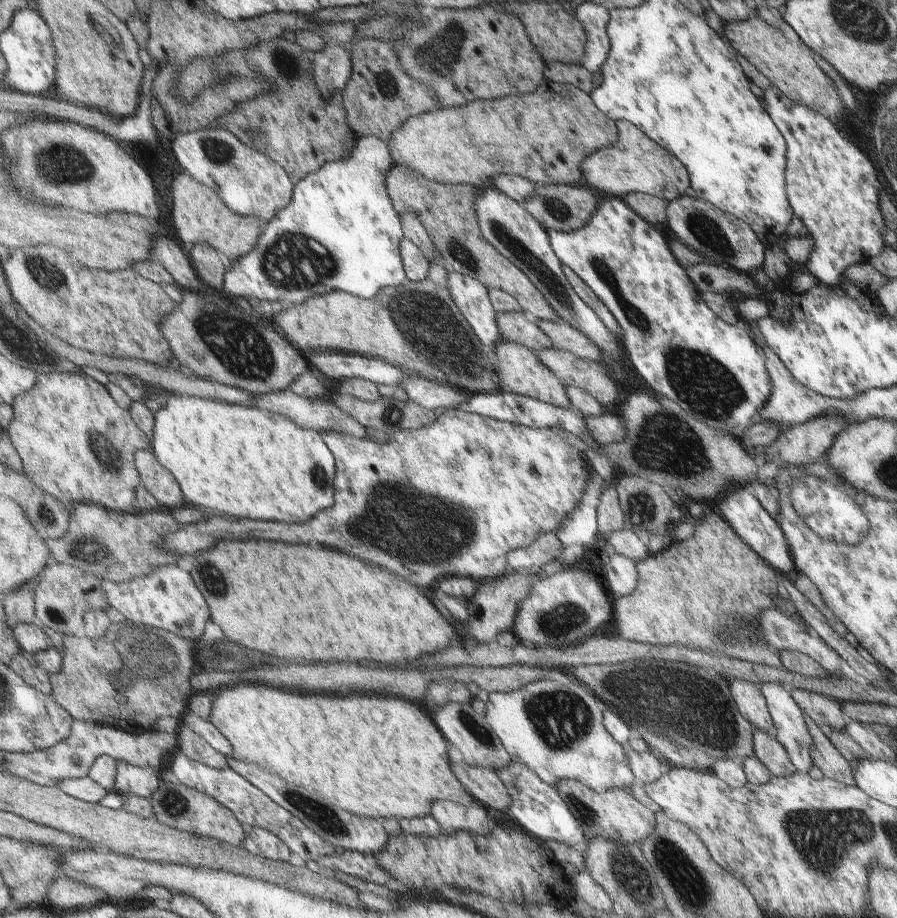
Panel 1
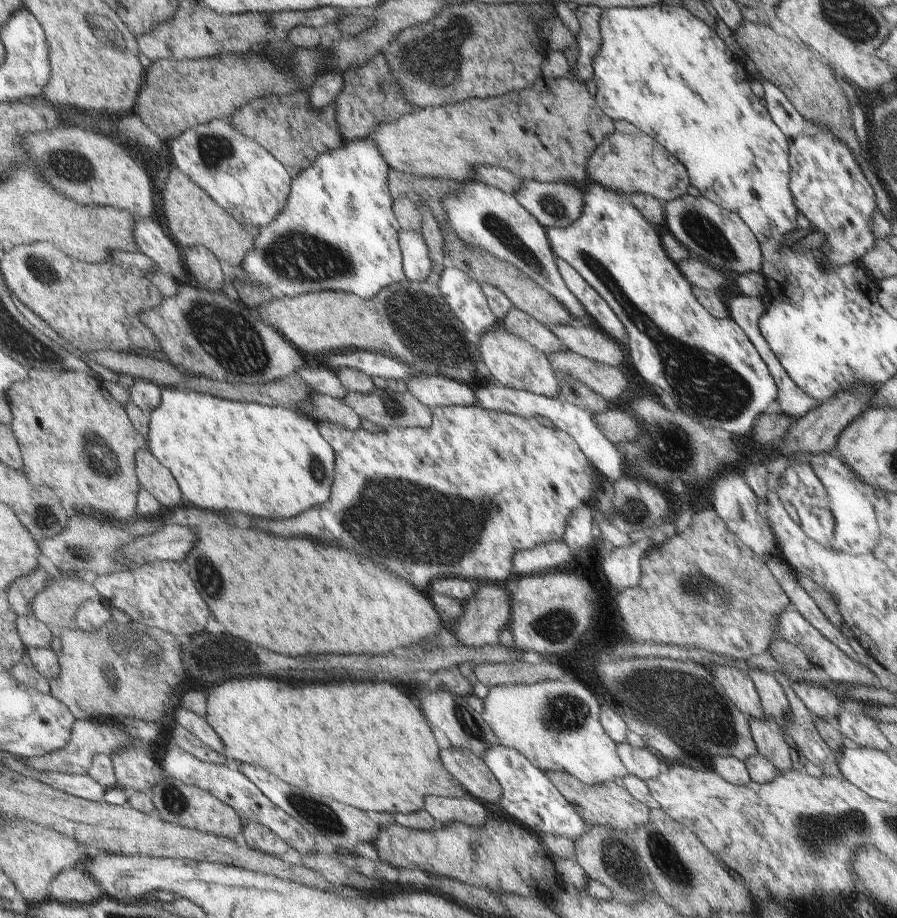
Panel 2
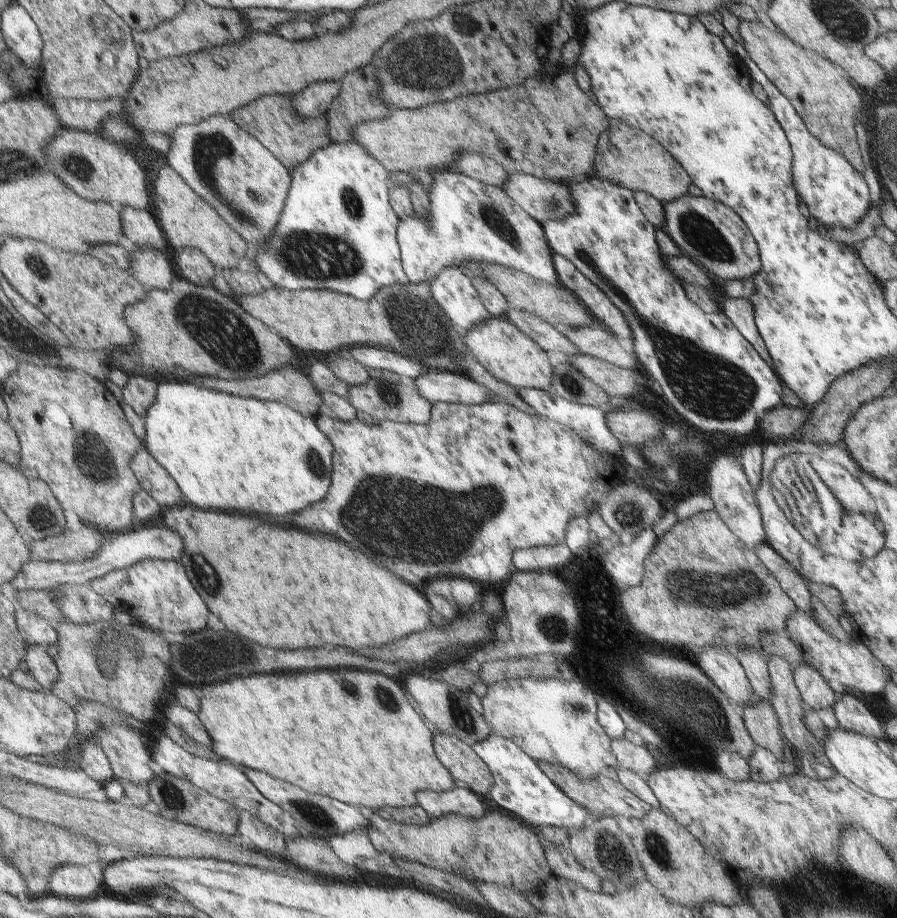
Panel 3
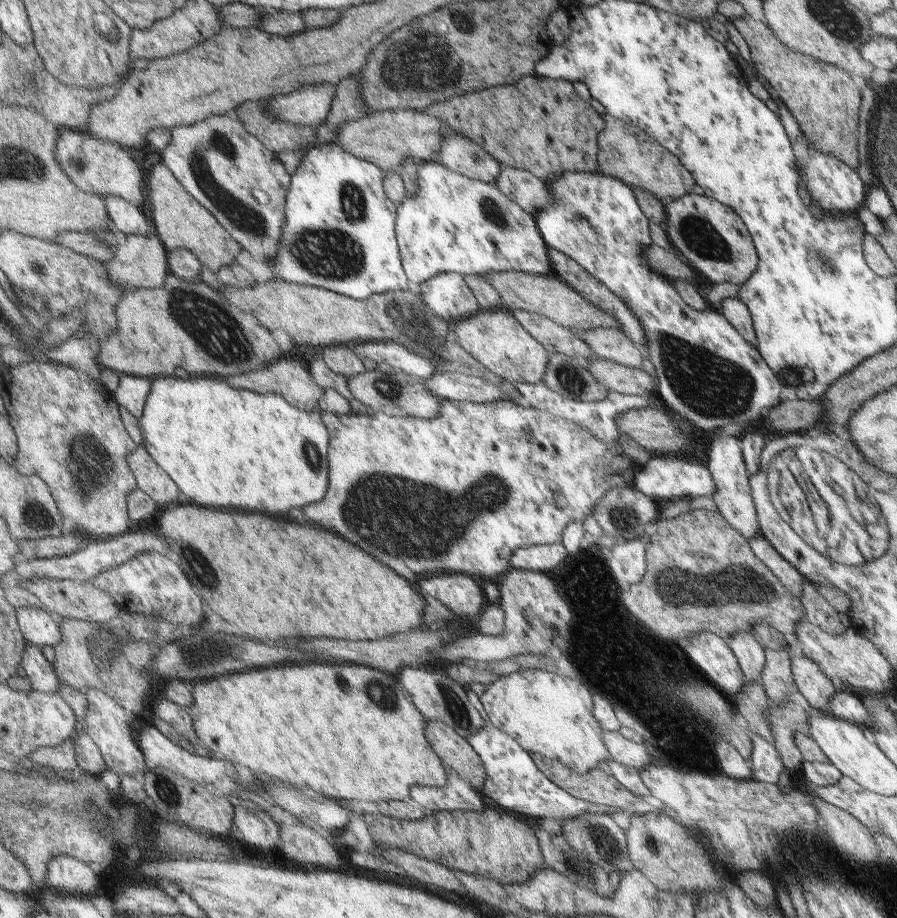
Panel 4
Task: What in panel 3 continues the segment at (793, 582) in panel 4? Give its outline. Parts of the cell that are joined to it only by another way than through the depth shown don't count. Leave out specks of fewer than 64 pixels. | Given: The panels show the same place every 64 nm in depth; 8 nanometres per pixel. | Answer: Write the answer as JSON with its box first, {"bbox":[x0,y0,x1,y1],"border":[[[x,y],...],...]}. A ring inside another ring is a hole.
{"bbox":[751,542,811,614],"border":[[[767,542],[751,548],[759,560],[767,566],[767,570],[771,574],[775,574],[777,582],[781,584],[781,588],[785,590],[785,594],[795,602],[797,610],[809,614],[811,612],[811,592],[805,584],[805,580],[799,576],[799,572],[785,560],[781,558]]]}

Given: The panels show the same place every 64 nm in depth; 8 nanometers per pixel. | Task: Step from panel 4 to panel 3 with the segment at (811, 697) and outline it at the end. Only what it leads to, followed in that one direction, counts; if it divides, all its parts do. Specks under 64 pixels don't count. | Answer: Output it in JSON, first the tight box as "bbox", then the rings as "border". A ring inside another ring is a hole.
{"bbox":[791,664,837,712],"border":[[[799,664],[799,666],[793,666],[791,672],[793,672],[793,682],[801,694],[801,700],[805,700],[813,712],[817,712],[819,708],[825,710],[833,706],[833,702],[837,700],[837,694],[831,692],[831,688],[827,686],[827,680],[815,668],[807,664]]]}

